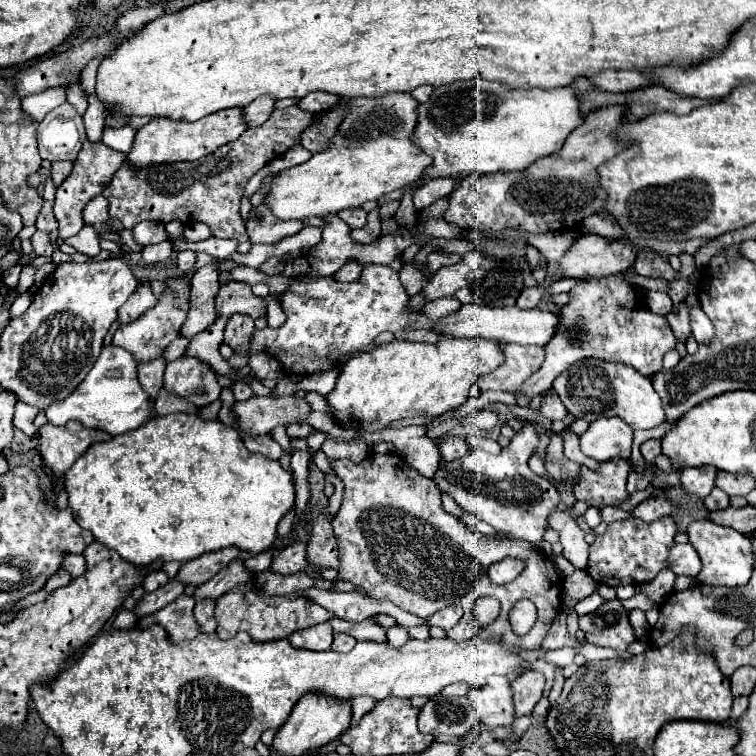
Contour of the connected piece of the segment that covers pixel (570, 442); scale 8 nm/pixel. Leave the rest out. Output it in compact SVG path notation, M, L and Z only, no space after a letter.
M566 428L562 433L564 455L568 459L578 462L582 465L587 466L591 470L596 471L599 468L600 462L596 461L595 459L586 457L584 454L582 454L579 447L579 437L568 430L569 429Z

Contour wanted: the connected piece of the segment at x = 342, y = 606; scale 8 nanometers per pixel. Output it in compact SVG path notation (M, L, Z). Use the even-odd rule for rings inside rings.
M305 589L301 593L305 599L311 599L313 603L325 607L339 619L347 621L363 621L367 617L373 617L379 613L392 616L396 622L405 628L427 624L426 619L406 612L387 600L376 600L367 595L361 595L359 591L351 593L335 593L335 591L319 591L319 589Z

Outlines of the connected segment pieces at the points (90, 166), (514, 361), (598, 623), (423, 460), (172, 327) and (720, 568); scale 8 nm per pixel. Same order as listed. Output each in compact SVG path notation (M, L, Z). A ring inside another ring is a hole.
M85 141L77 161L73 163L73 171L71 175L63 181L63 185L57 189L57 197L55 197L55 205L53 205L53 213L55 219L59 223L59 235L63 239L77 235L77 231L83 227L83 217L81 217L81 209L85 207L85 199L93 199L95 195L99 195L113 179L115 171L119 171L119 167L125 161L125 153L113 151L109 147L105 147L101 141L99 143L89 143Z
M503 345L505 363L499 365L495 371L479 377L481 391L497 389L507 391L517 397L519 405L529 405L529 397L523 395L523 383L541 367L545 359L545 349L537 345Z
M619 599L607 601L597 611L579 617L579 627L587 635L587 643L611 647L621 655L621 661L627 661L629 645L635 641L635 631L629 623L629 611Z
M409 425L401 429L385 429L377 433L367 433L359 431L357 433L359 441L365 441L369 445L375 445L379 441L389 441L395 445L395 449L407 457L407 463L413 465L419 473L425 477L433 477L435 469L439 469L439 451L433 439L427 437L427 425Z
M183 275L177 277L169 277L167 281L167 293L163 297L159 297L157 307L145 311L135 323L119 327L117 333L113 335L113 345L115 347L123 347L127 351L131 351L131 355L135 357L137 363L147 363L155 357L159 357L163 353L163 349L179 337L179 329L187 317L189 311L189 281Z
M695 521L689 525L687 529L689 541L691 545L697 549L701 561L703 561L703 569L697 575L699 583L707 583L707 585L725 585L725 587L741 587L747 585L751 579L751 573L755 569L755 557L753 557L753 545L751 539L735 529L727 529L727 527L719 527L717 523L707 521Z

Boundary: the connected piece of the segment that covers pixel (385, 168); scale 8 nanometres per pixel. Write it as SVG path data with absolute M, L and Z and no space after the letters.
M387 93L377 99L351 99L345 121L353 121L353 147L335 137L323 153L315 153L309 161L289 167L271 177L263 205L281 219L307 219L339 213L341 209L361 207L365 201L377 201L381 195L401 189L417 181L423 169L431 165L431 157L409 141L417 123L417 101L409 93Z

